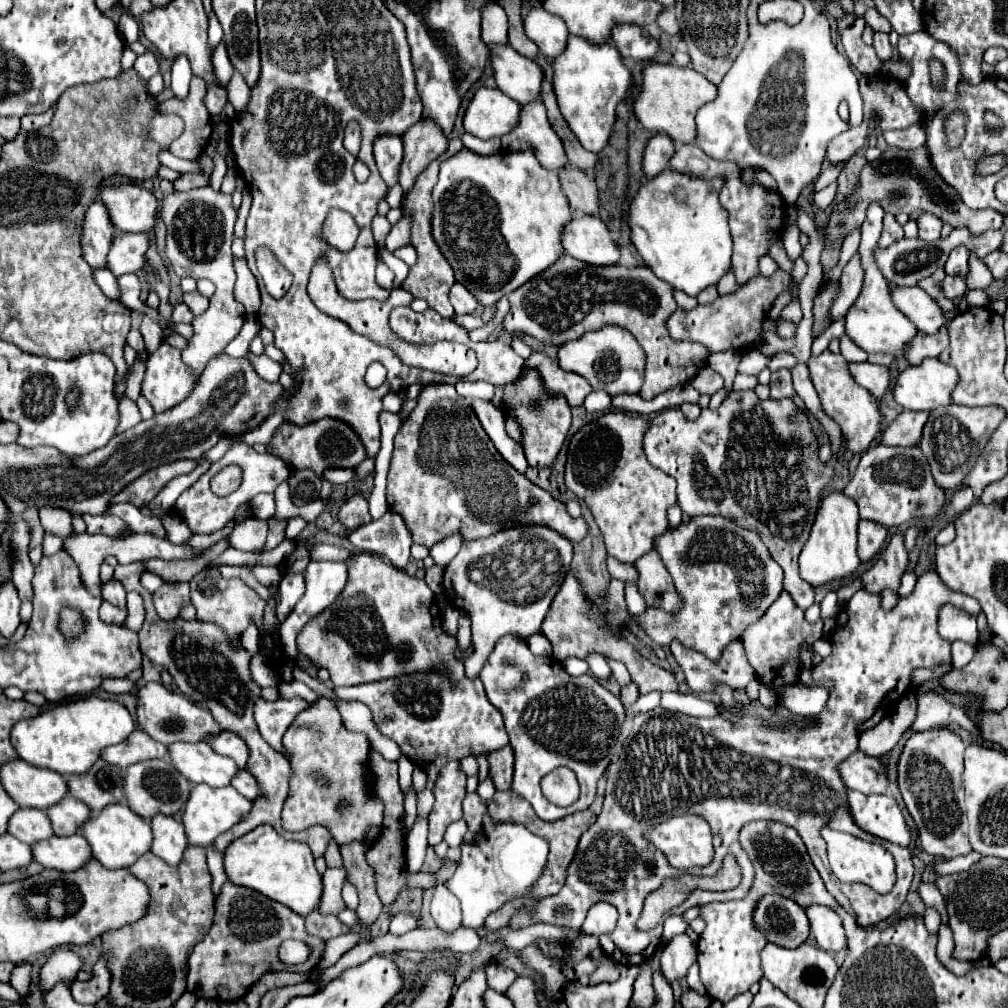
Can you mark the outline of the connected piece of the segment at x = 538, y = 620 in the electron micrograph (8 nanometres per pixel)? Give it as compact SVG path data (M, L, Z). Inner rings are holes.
M541 525L505 529L487 539L465 541L461 545L461 551L445 567L443 587L447 601L455 609L465 611L471 619L473 653L465 659L465 675L469 679L479 677L479 671L499 637L507 633L519 633L523 637L539 633L545 613L559 591L565 573L571 569L571 559L571 541ZM515 577L525 591L523 597L515 597Z

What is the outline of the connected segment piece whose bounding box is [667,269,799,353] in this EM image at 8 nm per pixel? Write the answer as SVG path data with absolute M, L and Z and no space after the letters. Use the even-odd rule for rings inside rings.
M777 271L773 277L755 277L751 279L747 285L739 287L735 293L725 295L725 297L717 297L715 303L711 305L697 305L693 311L685 313L681 309L677 309L671 317L669 317L669 333L673 339L681 339L681 341L697 341L701 345L707 347L709 353L717 353L717 351L727 351L727 349L747 349L751 345L755 345L763 321L769 317L769 311L777 299L779 293L789 291L791 299L797 299L797 291L799 285L791 279L791 275L787 275L785 271Z

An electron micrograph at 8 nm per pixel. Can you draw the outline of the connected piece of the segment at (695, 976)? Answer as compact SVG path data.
M697 963L689 967L685 979L687 979L687 985L689 985L693 991L697 991L697 993L701 993L701 995L707 995L705 987L703 987L703 983L701 983L701 979L699 979L699 967L697 967Z

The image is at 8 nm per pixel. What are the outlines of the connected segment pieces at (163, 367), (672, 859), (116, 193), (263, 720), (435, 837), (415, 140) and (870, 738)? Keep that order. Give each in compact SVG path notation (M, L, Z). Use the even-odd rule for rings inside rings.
M161 343L157 351L149 353L147 369L141 385L141 395L149 399L155 413L163 413L185 399L193 387L193 375L181 361L181 351L169 343Z
M681 815L681 817L671 817L663 823L659 823L657 827L645 831L645 839L649 843L653 843L659 851L663 851L663 855L667 857L669 865L675 869L691 869L691 867L705 867L713 861L713 833L711 827L705 819L701 819L699 815Z
M103 185L99 201L105 203L113 225L127 233L149 233L155 229L159 203L141 185Z
M259 699L255 703L255 721L257 721L257 727L263 735L263 739L287 759L291 759L291 757L289 757L289 751L285 751L281 737L283 737L285 729L289 727L289 723L293 723L293 719L309 707L311 707L311 703L307 703L303 699L279 699L279 701Z
M447 763L441 769L441 775L437 775L437 783L433 785L433 795L435 795L435 805L429 815L429 845L437 845L443 841L443 833L449 823L461 819L461 801L465 799L465 779L467 775L461 771L459 763Z
M419 119L405 135L401 137L405 145L405 159L401 165L401 175L399 175L399 185L407 193L413 185L417 175L439 155L447 151L449 137L437 127L433 119Z
M913 692L901 695L895 703L895 709L891 715L883 719L883 723L875 725L873 729L865 731L859 741L859 749L871 757L881 757L889 753L899 741L901 735L907 731L907 727L913 723L917 711L917 700Z

